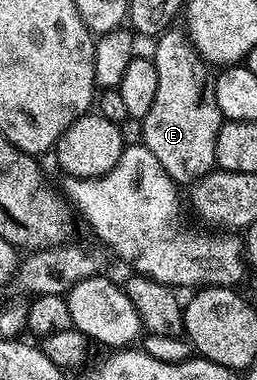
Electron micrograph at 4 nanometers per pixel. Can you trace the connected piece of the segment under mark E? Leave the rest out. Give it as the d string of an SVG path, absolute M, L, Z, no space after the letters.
M168 30L154 41L153 61L157 72L157 92L149 112L142 118L142 144L153 154L153 158L157 158L157 162L161 162L161 166L165 166L165 174L169 174L176 185L190 186L216 167L217 134L225 121L217 106L212 69L196 50L190 35L183 30L175 31Z

